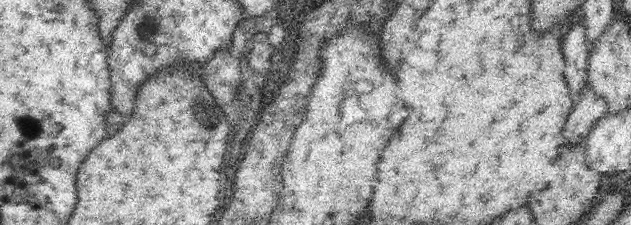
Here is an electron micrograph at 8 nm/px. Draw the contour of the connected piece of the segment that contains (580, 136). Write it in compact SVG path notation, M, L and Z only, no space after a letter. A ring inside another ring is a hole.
M586 84L573 102L577 106L567 118L563 135L568 144L584 144L596 122L608 112L606 100L597 96L590 84Z

